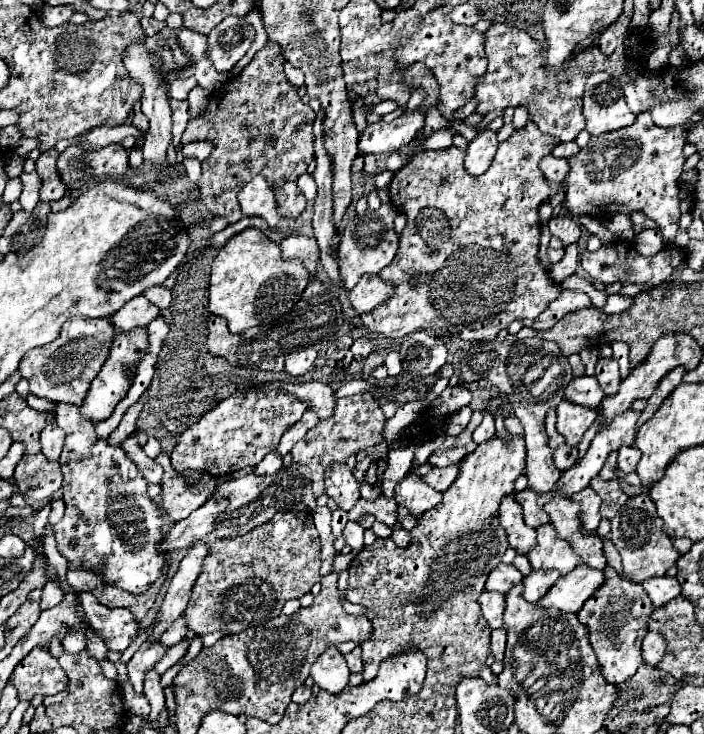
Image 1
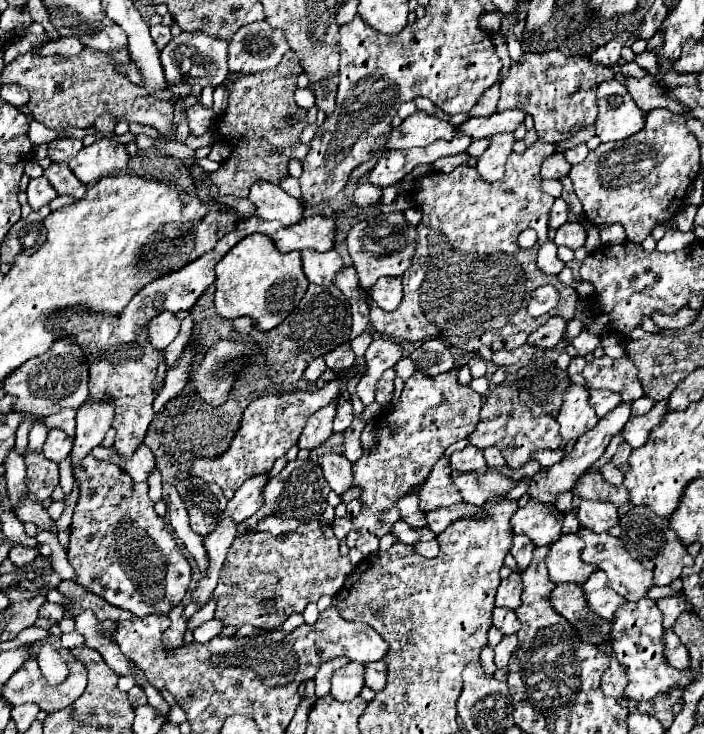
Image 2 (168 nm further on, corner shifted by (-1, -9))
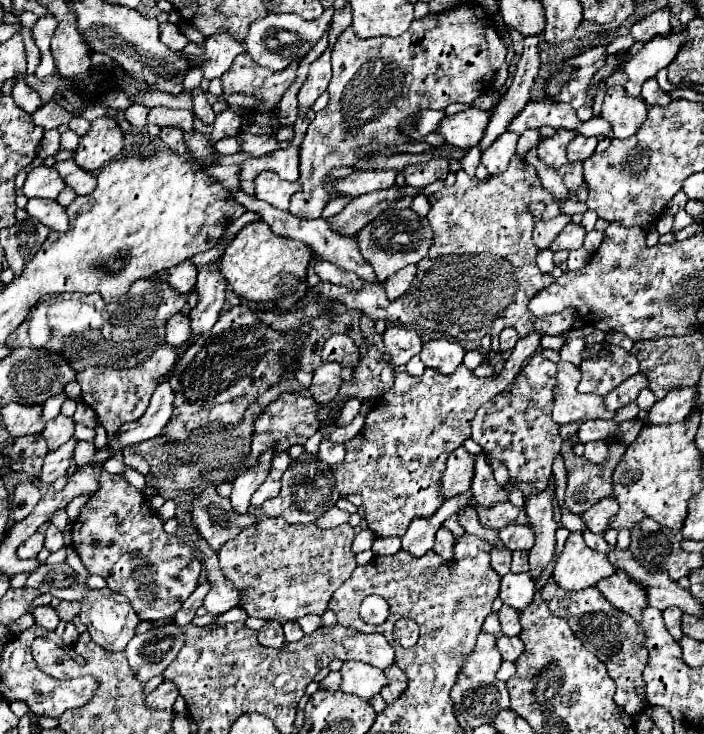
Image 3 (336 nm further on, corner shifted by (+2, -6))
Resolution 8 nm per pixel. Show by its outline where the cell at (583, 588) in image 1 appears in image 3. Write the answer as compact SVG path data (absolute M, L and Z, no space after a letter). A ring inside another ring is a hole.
M618 569L612 577L604 579L604 583L598 583L596 587L616 609L632 615L636 621L640 621L642 609L648 607L648 595L644 585L628 579L626 571Z

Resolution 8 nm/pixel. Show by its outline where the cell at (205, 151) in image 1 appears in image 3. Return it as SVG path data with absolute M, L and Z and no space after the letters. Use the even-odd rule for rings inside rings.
M234 135L234 137L222 137L214 147L218 153L228 155L228 153L238 153L242 149L242 143L240 143L240 137Z

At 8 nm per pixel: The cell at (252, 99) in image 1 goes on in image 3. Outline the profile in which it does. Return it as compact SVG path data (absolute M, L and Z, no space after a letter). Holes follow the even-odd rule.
M242 53L234 59L230 69L222 75L223 92L254 95L262 101L262 105L256 111L268 113L276 109L280 97L296 79L296 69L298 65L292 65L284 71L274 73L254 63L250 55Z

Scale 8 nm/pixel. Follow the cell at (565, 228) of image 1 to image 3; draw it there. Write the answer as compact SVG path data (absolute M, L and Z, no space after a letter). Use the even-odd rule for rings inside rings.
M568 223L558 235L556 235L556 239L552 241L552 245L550 245L550 251L562 251L562 249L566 249L566 251L574 251L574 249L580 249L582 247L582 243L584 243L584 227L582 225L576 225L576 223Z

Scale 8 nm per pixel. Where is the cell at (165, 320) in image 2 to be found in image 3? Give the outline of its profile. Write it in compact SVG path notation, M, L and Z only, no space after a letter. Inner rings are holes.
M176 313L166 327L166 339L170 345L180 347L182 343L188 341L192 329L190 329L190 317L186 313Z

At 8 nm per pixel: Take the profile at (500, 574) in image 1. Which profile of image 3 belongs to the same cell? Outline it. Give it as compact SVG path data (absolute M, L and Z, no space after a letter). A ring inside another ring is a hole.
M508 573L502 577L500 599L518 611L524 611L534 597L534 579L528 573Z

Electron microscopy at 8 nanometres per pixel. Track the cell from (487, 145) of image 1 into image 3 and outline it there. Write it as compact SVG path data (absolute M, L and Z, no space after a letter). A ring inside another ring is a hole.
M504 133L500 135L484 153L482 153L482 165L488 169L490 175L500 175L506 171L512 155L516 153L518 133Z

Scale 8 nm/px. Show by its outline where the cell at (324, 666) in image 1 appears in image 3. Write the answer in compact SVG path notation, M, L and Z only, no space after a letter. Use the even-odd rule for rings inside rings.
M346 661L342 667L342 691L352 693L364 701L380 695L382 687L388 685L388 677L384 671L376 667L368 667L366 663Z

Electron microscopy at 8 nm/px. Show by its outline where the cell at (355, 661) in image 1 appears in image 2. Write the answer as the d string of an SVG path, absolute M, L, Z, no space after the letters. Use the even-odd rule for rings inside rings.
M367 662L365 664L365 686L379 692L385 686L385 666L383 662Z

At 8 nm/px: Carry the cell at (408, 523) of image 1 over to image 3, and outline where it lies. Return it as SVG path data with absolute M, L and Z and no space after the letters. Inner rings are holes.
M510 501L506 503L498 503L496 507L492 507L492 511L480 511L480 507L476 507L478 515L480 515L480 523L484 523L486 527L494 527L494 529L500 529L508 523L520 523L520 525L530 525L528 521L528 515L522 507L516 507L512 505Z

